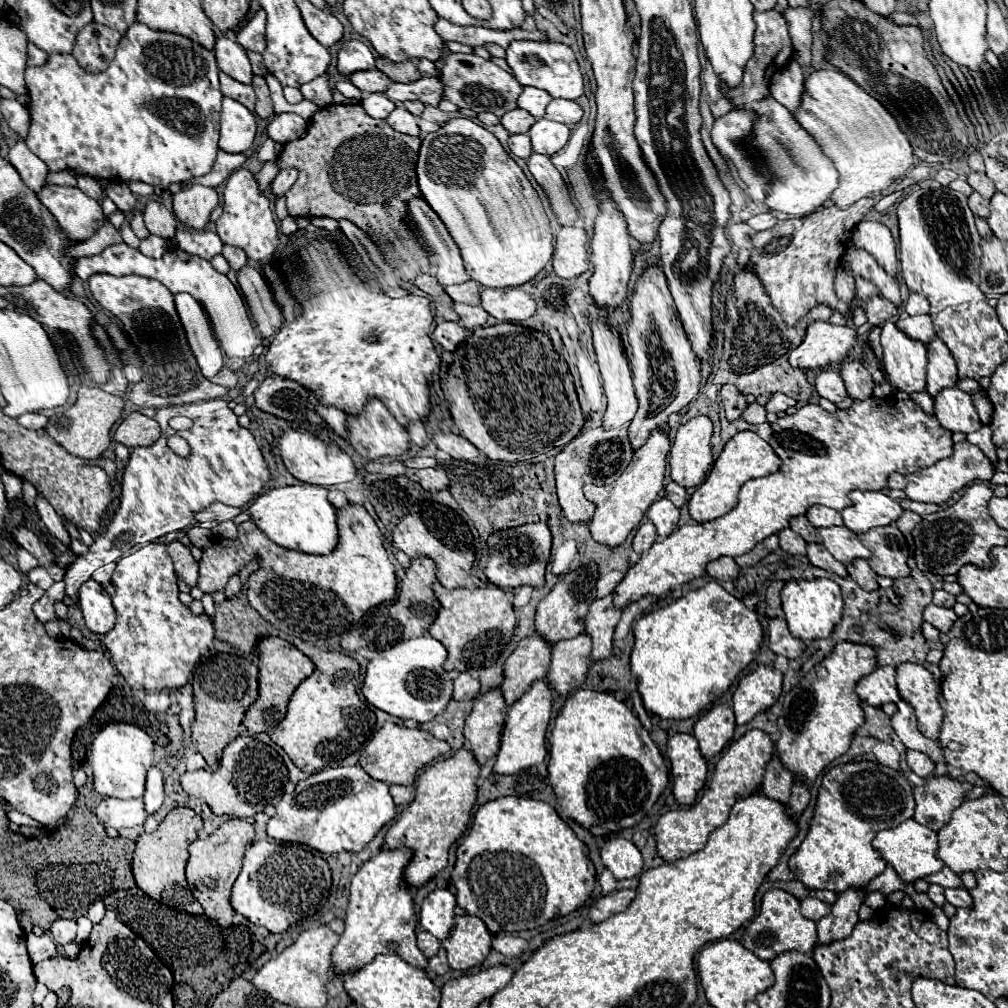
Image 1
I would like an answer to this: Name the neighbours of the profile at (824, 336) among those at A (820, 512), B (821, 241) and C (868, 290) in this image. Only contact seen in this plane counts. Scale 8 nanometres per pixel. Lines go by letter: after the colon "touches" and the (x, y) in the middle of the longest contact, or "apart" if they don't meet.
A: apart
B: touches (851, 327)
C: apart

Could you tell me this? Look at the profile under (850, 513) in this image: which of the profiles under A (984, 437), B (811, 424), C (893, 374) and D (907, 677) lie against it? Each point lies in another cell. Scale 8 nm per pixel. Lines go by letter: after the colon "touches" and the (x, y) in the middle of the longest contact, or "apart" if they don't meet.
A: apart
B: touches (861, 490)
C: apart
D: apart

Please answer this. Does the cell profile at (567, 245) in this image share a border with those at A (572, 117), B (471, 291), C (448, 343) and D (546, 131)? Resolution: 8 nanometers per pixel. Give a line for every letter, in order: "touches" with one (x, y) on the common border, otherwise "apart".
A: apart
B: apart
C: apart
D: apart

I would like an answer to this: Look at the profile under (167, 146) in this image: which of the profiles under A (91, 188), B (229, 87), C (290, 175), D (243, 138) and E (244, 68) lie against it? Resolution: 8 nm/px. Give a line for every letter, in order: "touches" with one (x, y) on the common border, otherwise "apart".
A: touches (89, 176)
B: touches (219, 84)
C: apart
D: touches (219, 124)
E: touches (216, 60)

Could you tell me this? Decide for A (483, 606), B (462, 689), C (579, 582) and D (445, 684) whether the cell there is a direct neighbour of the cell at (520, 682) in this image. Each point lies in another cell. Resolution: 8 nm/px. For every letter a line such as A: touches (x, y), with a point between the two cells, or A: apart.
A: touches (503, 674)
B: apart
C: touches (544, 638)
D: apart

